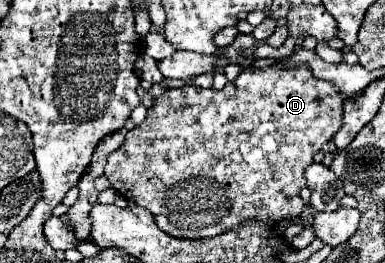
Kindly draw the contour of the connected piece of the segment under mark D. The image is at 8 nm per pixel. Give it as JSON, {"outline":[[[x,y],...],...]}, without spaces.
{"outline":[[[278,63],[268,65],[266,69],[254,69],[254,71],[244,69],[236,77],[236,83],[226,83],[226,87],[220,89],[220,91],[198,89],[198,87],[192,87],[192,85],[186,85],[186,87],[180,87],[180,89],[168,89],[160,97],[154,97],[154,105],[148,109],[146,119],[140,125],[136,125],[132,131],[128,131],[124,143],[114,153],[108,155],[104,175],[108,177],[108,181],[112,183],[112,189],[118,195],[122,195],[124,199],[148,209],[154,215],[154,221],[156,221],[158,229],[162,229],[164,233],[168,233],[170,237],[176,237],[176,239],[216,237],[216,235],[222,235],[226,231],[232,231],[232,229],[240,227],[248,219],[254,219],[254,221],[260,221],[268,227],[274,227],[276,223],[280,223],[284,219],[300,217],[302,211],[306,209],[304,201],[300,199],[300,189],[306,187],[306,181],[304,181],[302,173],[308,165],[312,165],[314,153],[318,153],[324,143],[332,141],[332,137],[340,129],[340,125],[342,125],[342,105],[344,105],[344,97],[340,97],[340,91],[332,83],[314,79],[312,73],[308,73],[308,69],[284,69]]]}

